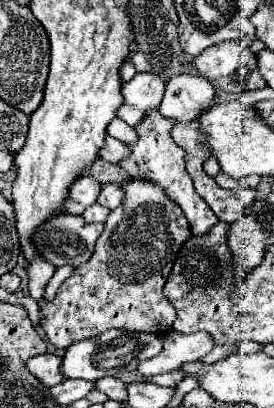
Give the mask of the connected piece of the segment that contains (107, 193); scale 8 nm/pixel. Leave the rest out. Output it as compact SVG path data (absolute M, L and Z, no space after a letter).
M104 184L102 186L102 192L98 196L98 204L114 210L116 206L120 206L122 200L124 200L124 192L120 186L116 186L116 184Z

